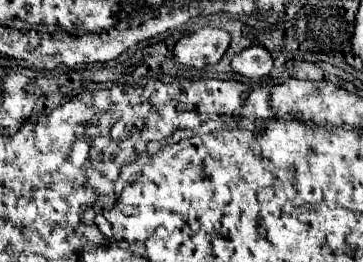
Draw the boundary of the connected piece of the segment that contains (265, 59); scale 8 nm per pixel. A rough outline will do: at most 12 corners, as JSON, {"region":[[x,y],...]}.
{"region":[[250,46],[232,58],[242,76],[270,74],[272,56]]}

